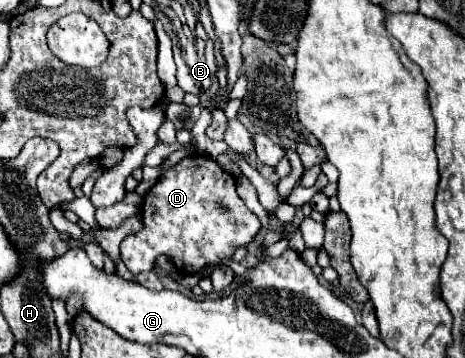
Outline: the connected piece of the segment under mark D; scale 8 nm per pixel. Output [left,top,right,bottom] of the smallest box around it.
[120,155,260,275]

